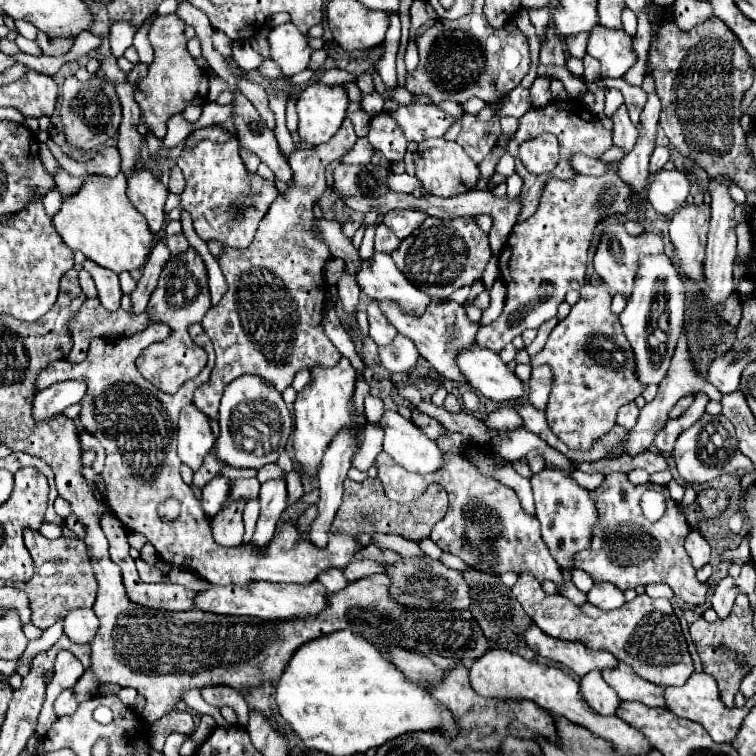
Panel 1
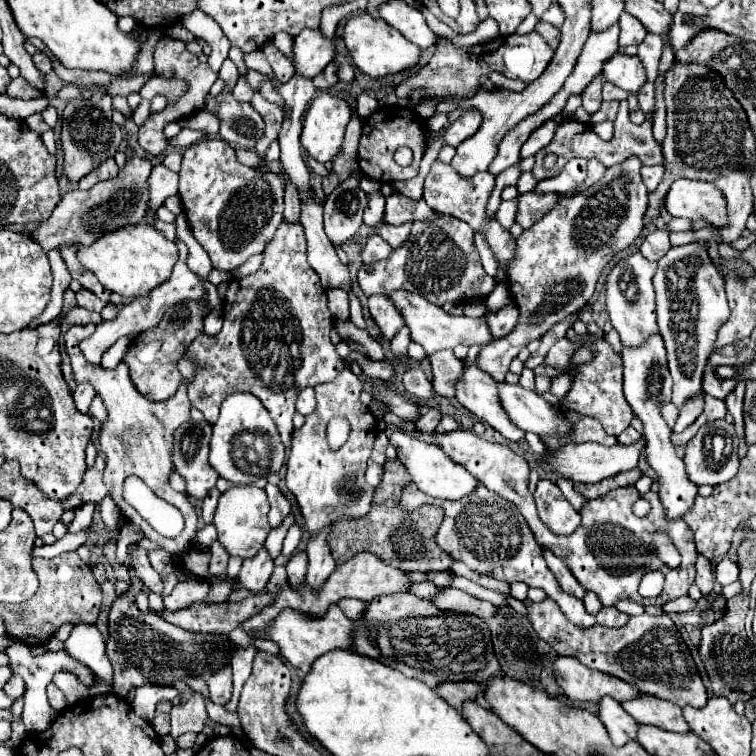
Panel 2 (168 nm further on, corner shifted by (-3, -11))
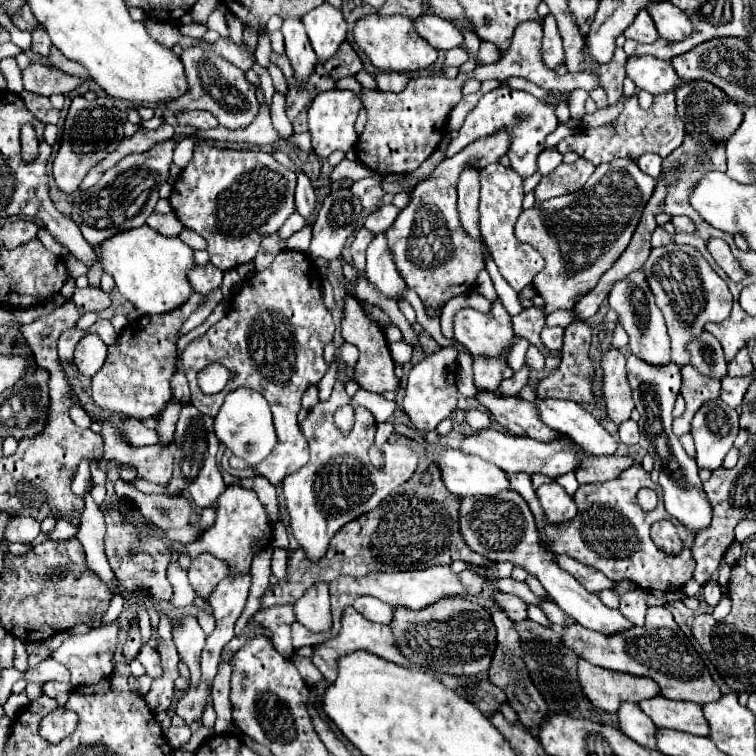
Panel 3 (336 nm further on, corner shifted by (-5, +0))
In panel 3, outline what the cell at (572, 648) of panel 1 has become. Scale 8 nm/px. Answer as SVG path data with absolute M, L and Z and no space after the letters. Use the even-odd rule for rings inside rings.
M582 658L578 660L578 682L582 684L584 696L596 708L606 712L616 712L622 700L638 704L640 700L658 694L658 684L654 684L650 678L610 672L606 668L588 664Z

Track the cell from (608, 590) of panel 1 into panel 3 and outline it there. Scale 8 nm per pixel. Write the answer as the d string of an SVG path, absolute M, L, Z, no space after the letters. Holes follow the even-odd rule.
M630 590L620 596L620 606L618 610L622 616L626 616L632 624L644 624L644 614L646 614L646 596L638 590Z

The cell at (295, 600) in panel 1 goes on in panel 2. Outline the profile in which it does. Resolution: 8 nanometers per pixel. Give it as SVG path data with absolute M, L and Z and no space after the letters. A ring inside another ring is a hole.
M330 607L328 615L324 615L324 619L306 619L306 615L302 617L296 611L282 611L274 623L270 623L270 627L264 631L264 635L272 641L276 641L280 645L282 657L298 667L302 673L308 673L312 663L332 651L332 649L352 649L352 635L354 635L354 625L352 619L348 619L340 607Z

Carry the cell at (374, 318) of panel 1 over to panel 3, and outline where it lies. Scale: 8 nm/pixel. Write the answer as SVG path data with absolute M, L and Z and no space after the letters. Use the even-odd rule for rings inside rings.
M376 234L376 238L372 240L372 244L366 250L366 278L386 298L396 300L396 302L406 300L404 298L406 284L394 266L394 260L386 246L384 234Z

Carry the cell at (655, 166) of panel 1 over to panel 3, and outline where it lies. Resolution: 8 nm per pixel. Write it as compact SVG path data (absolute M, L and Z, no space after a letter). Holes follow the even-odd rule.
M644 154L644 156L642 156L642 158L638 158L636 162L638 162L640 170L642 170L642 172L646 172L648 176L652 176L652 178L658 178L658 176L660 176L660 172L662 172L662 158L660 158L660 156Z

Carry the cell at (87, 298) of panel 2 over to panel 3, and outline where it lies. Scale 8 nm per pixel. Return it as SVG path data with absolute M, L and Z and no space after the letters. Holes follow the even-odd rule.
M96 286L76 288L72 300L74 300L74 304L78 304L78 306L82 308L82 310L80 310L82 314L84 314L84 312L90 312L90 310L100 312L100 310L104 310L104 308L110 306L108 294L106 294L102 288L96 288Z

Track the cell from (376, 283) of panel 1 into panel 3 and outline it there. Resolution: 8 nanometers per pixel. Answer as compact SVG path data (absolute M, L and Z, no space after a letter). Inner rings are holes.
M492 300L490 312L478 312L464 308L454 316L454 338L464 344L474 356L498 356L514 340L510 314L502 306L502 300Z

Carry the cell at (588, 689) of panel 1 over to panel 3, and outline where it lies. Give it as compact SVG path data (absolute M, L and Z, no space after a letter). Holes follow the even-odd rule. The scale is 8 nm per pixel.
M622 702L618 710L618 728L644 748L656 748L656 726L634 702Z

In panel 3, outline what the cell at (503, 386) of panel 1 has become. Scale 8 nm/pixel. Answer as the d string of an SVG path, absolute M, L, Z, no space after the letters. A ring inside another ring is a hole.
M536 400L540 420L560 434L570 436L582 450L594 456L610 456L616 452L616 440L600 426L600 422L580 404L568 400Z

